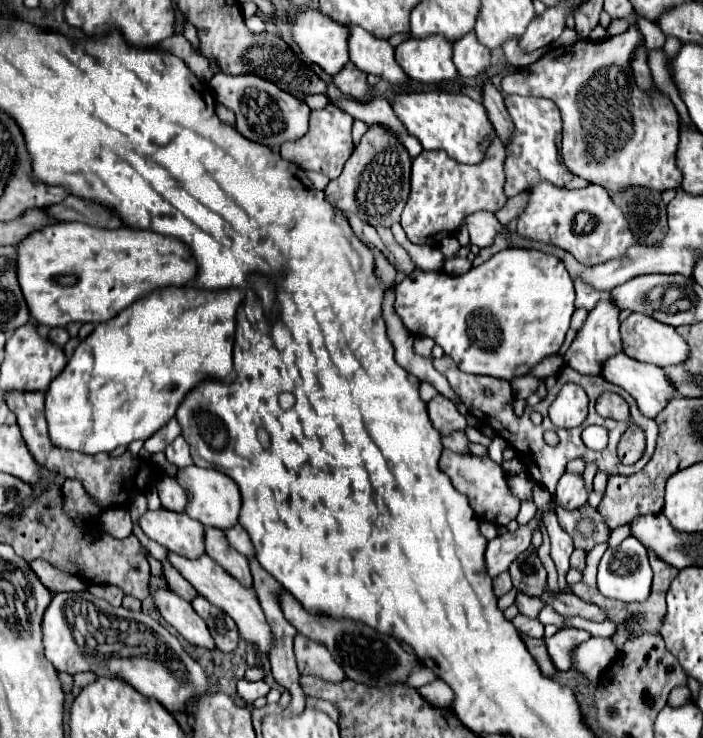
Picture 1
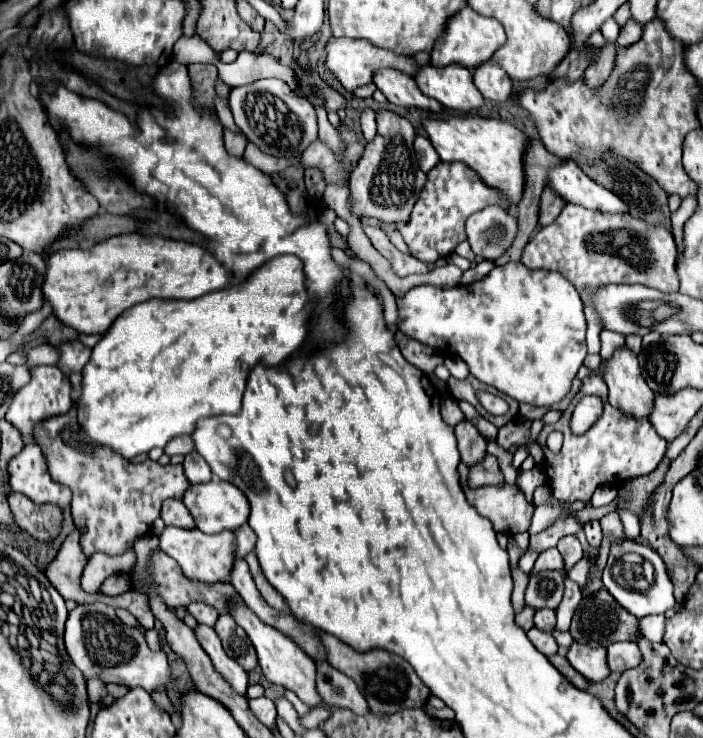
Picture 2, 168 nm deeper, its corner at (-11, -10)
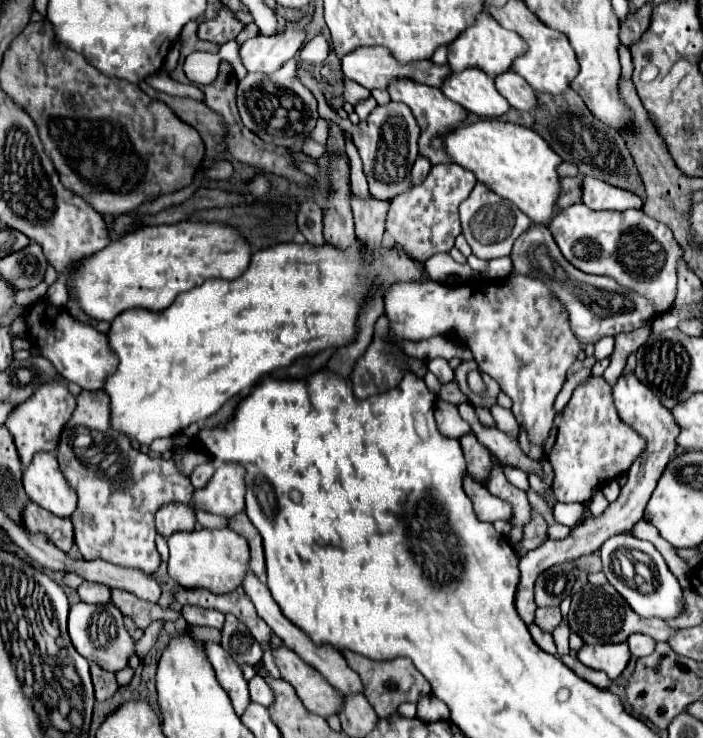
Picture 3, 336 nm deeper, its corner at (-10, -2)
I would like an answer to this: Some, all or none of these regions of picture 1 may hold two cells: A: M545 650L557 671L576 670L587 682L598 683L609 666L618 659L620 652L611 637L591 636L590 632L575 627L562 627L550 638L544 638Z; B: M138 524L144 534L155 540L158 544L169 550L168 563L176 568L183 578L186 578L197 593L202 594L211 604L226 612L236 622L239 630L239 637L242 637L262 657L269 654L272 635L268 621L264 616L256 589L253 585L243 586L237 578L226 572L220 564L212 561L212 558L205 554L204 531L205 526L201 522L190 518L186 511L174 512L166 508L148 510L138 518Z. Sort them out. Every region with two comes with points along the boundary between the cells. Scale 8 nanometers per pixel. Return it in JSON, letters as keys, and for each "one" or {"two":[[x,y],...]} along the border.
{"A":{"two":[[591,637],[581,641],[570,651],[571,667]]},"B":{"two":[[170,552],[173,551],[191,558],[204,553]]}}

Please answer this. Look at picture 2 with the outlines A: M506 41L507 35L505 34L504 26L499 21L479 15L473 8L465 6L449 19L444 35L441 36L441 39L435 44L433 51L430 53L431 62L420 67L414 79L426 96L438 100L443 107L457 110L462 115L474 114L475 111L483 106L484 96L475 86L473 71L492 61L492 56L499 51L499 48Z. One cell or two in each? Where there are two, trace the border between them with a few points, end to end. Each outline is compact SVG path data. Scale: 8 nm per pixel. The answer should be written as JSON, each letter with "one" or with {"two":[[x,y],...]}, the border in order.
{"A":{"two":[[430,63],[441,67],[451,66],[456,63],[472,71]]}}

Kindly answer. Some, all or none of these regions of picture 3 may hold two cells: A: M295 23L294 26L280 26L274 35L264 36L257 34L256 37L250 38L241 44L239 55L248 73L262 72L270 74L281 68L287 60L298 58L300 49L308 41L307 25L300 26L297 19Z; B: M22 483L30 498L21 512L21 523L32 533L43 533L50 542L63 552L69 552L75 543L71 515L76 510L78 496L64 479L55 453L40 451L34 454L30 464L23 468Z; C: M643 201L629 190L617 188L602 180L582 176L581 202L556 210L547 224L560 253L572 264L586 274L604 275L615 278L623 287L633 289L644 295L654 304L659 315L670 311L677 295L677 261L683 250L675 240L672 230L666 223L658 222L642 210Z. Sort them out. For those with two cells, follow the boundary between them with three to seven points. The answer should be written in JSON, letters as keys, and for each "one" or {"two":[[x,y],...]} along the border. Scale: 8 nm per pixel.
{"A":"one","B":{"two":[[30,501],[37,503],[56,515],[70,517]]},"C":{"two":[[581,200],[587,207],[597,210],[612,209],[622,211],[628,208],[641,209]]}}

